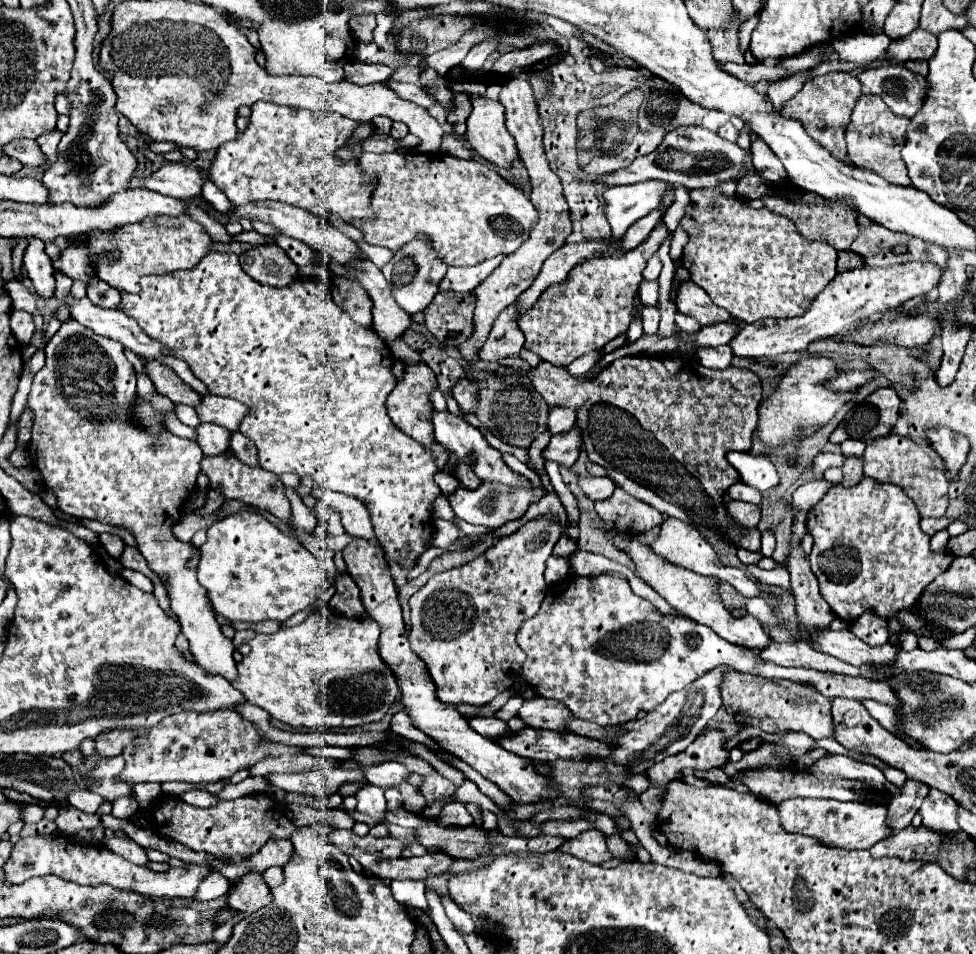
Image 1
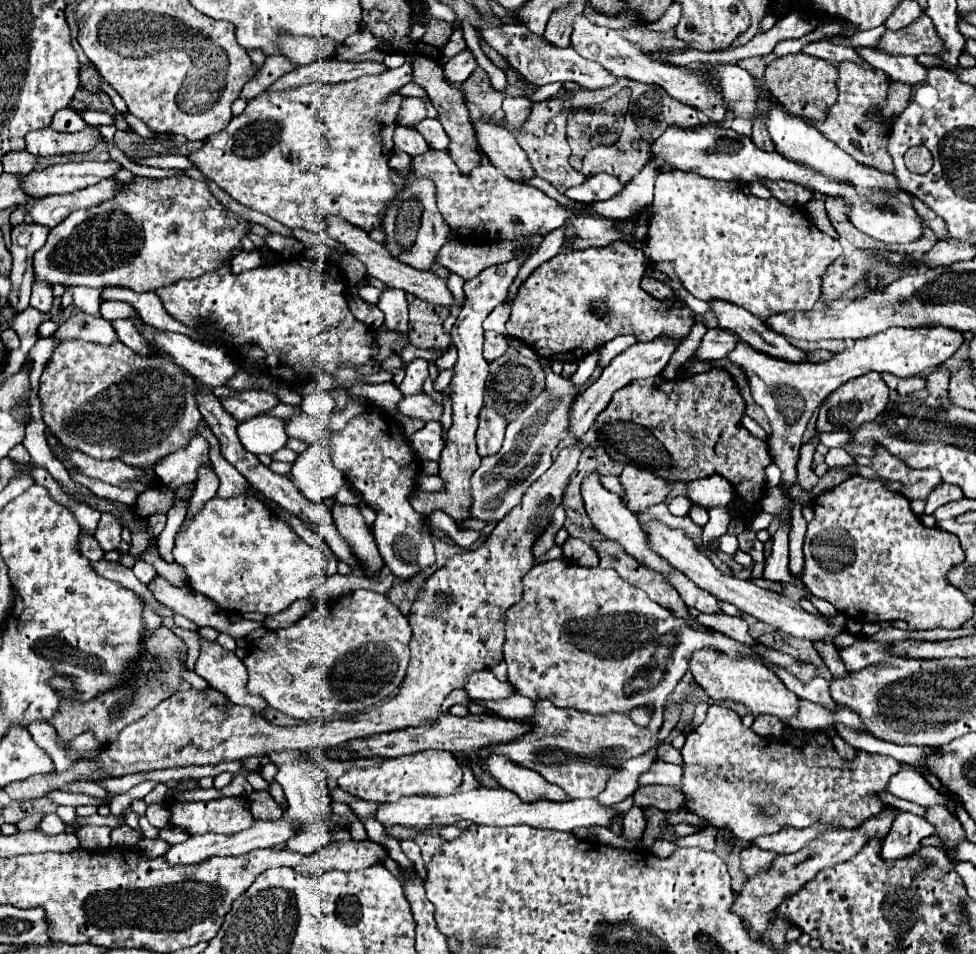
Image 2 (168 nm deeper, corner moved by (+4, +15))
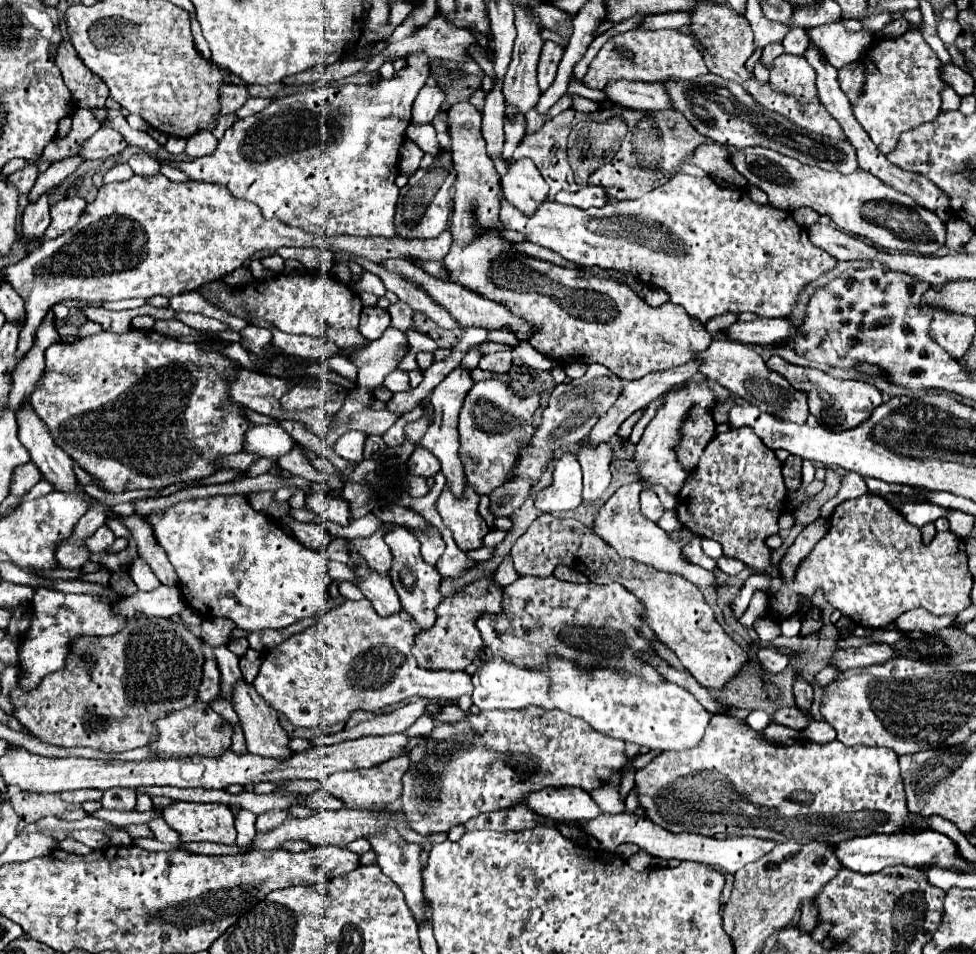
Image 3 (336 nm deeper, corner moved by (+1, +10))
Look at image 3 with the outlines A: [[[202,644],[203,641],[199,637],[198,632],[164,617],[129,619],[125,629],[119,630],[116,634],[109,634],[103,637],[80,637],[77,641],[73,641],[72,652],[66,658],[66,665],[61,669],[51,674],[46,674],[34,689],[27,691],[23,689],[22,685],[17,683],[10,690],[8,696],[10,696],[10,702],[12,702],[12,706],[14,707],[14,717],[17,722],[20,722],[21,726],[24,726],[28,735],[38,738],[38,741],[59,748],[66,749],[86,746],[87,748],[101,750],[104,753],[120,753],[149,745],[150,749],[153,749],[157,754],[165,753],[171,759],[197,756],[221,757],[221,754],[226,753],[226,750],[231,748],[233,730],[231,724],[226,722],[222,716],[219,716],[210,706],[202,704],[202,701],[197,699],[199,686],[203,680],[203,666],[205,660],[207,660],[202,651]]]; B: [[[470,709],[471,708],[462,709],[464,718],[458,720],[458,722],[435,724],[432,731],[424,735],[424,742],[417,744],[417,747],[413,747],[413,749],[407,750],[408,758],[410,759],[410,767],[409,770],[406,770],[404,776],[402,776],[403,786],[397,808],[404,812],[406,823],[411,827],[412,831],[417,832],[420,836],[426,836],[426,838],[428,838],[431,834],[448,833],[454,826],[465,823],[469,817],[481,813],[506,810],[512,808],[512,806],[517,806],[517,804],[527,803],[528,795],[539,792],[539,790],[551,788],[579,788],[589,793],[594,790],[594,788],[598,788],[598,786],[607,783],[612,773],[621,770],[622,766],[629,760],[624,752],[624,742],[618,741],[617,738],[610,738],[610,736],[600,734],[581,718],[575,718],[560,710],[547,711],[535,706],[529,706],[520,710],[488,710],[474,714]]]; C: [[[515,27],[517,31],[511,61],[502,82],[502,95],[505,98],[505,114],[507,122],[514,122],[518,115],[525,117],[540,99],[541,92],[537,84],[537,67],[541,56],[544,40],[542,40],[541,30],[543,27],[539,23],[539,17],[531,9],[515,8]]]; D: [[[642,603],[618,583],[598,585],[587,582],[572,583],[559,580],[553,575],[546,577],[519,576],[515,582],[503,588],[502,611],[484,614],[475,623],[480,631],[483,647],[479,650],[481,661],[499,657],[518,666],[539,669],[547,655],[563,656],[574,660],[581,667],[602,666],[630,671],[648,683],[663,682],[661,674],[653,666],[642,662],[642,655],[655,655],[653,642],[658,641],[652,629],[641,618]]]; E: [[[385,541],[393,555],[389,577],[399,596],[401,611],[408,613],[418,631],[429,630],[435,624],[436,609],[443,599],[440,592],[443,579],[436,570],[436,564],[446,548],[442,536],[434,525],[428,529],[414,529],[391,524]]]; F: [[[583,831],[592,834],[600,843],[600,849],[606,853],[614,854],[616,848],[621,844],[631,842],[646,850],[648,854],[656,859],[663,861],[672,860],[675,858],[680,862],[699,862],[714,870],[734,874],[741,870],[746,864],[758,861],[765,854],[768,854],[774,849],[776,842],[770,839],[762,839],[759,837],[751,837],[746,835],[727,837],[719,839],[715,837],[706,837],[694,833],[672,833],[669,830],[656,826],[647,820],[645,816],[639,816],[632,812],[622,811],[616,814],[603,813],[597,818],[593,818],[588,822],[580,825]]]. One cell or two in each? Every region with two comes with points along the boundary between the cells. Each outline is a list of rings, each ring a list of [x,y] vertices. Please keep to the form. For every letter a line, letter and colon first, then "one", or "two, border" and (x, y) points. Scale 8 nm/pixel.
A: two, border (196, 698), (189, 705), (160, 717), (154, 723), (158, 733), (150, 744)
B: one
C: one
D: one
E: two, border (406, 529), (419, 542), (421, 557), (427, 563), (435, 566)
F: one

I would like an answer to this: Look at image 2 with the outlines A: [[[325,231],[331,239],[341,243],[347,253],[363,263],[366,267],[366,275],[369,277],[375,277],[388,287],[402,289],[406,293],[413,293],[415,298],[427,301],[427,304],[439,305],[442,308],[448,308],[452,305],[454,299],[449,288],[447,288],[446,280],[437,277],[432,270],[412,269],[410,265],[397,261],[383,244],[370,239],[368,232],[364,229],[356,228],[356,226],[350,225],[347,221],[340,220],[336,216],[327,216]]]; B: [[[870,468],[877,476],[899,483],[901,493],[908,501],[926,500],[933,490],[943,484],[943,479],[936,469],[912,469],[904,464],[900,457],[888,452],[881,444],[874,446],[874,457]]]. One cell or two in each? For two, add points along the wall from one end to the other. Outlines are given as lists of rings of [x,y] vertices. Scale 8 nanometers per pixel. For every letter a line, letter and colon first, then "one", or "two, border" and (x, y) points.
A: one
B: one

